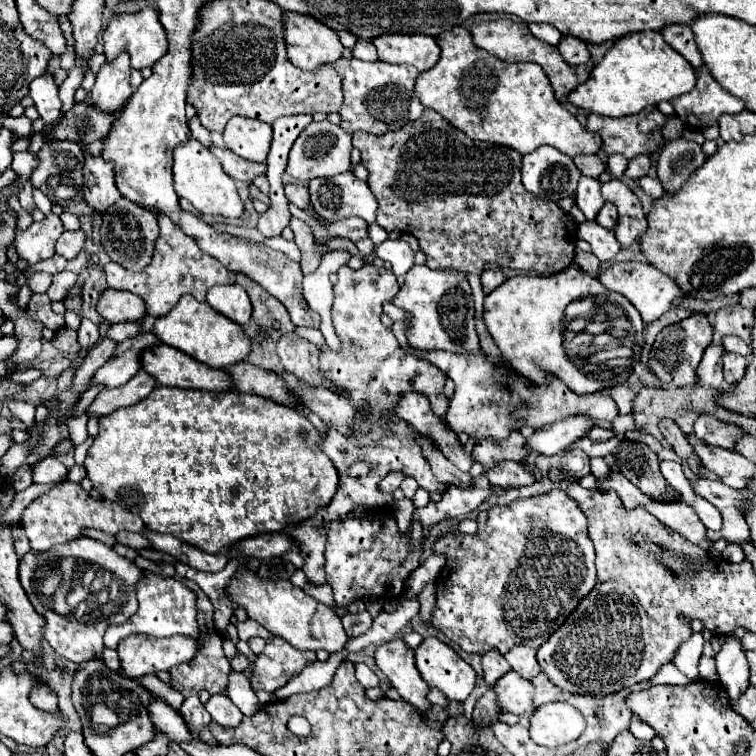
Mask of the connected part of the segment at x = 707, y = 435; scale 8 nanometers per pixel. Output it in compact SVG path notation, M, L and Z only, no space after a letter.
M699 417L695 421L695 437L707 445L719 445L719 447L733 449L735 441L743 435L745 433L739 427L721 423L713 417Z

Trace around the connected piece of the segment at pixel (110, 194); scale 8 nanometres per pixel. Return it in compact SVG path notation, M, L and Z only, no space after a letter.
M85 155L83 201L99 215L103 215L111 205L121 199L113 175L113 163L105 163L105 159L101 157Z

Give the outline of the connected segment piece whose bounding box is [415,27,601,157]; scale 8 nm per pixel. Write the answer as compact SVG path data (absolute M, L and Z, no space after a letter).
M453 27L437 37L441 57L435 67L417 77L415 93L419 101L441 113L453 127L469 139L511 147L521 155L541 145L551 145L569 157L595 155L601 137L589 133L571 111L557 101L549 77L535 63L505 63L495 55L475 47L471 33Z

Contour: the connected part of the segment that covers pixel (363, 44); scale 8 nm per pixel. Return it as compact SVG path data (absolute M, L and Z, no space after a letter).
M359 39L357 45L353 47L353 57L361 59L361 61L377 61L377 49L371 41Z

